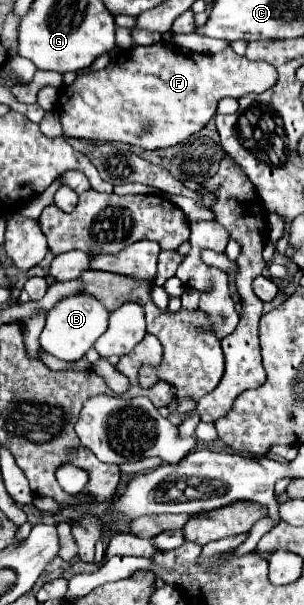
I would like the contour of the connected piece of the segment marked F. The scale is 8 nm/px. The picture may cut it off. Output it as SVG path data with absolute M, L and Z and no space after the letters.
M156 42L152 46L136 46L122 54L118 54L104 70L96 70L84 76L78 76L70 86L60 88L60 98L56 104L56 112L60 114L60 122L64 134L70 138L82 140L100 140L100 142L124 142L132 146L140 146L144 150L168 148L184 142L194 132L202 130L216 114L218 102L222 98L242 98L246 94L260 94L276 84L278 72L268 62L252 62L244 56L234 54L232 48L226 48L218 54L200 54L200 52L184 52L174 48L170 42Z

